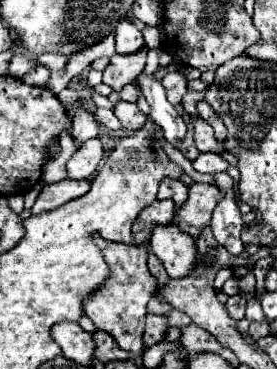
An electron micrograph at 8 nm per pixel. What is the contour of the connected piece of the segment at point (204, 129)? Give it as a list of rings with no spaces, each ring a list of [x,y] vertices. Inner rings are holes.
[[[194,118],[192,122],[194,122],[194,130],[196,130],[194,140],[196,140],[196,146],[200,152],[214,152],[214,154],[226,152],[224,144],[214,138],[214,130],[210,124],[206,124],[202,118]]]

